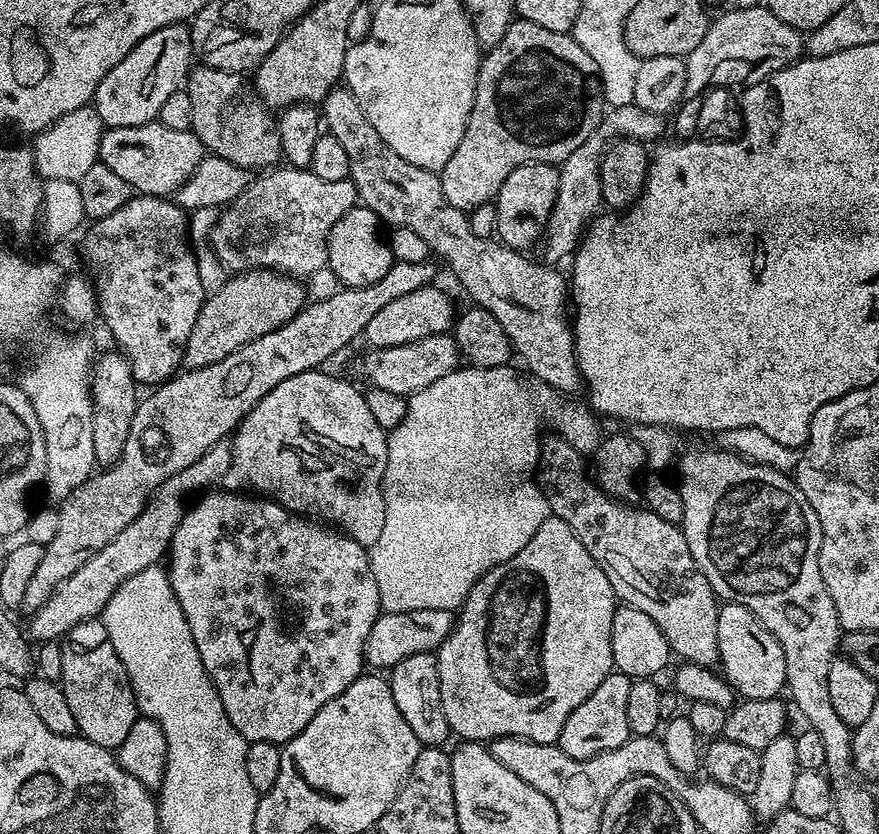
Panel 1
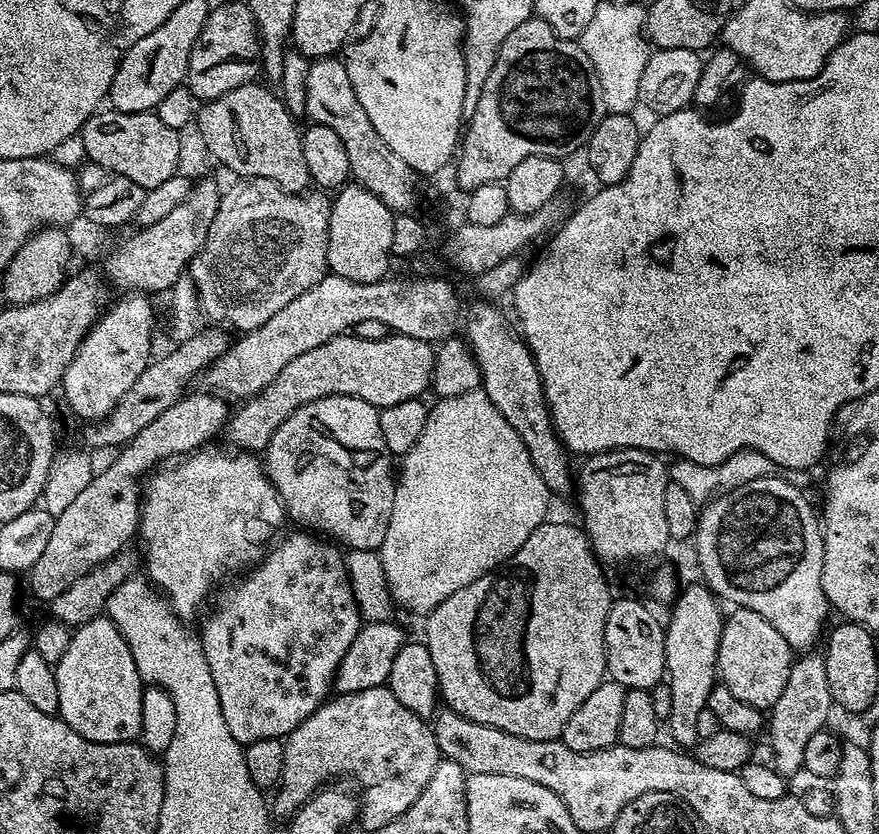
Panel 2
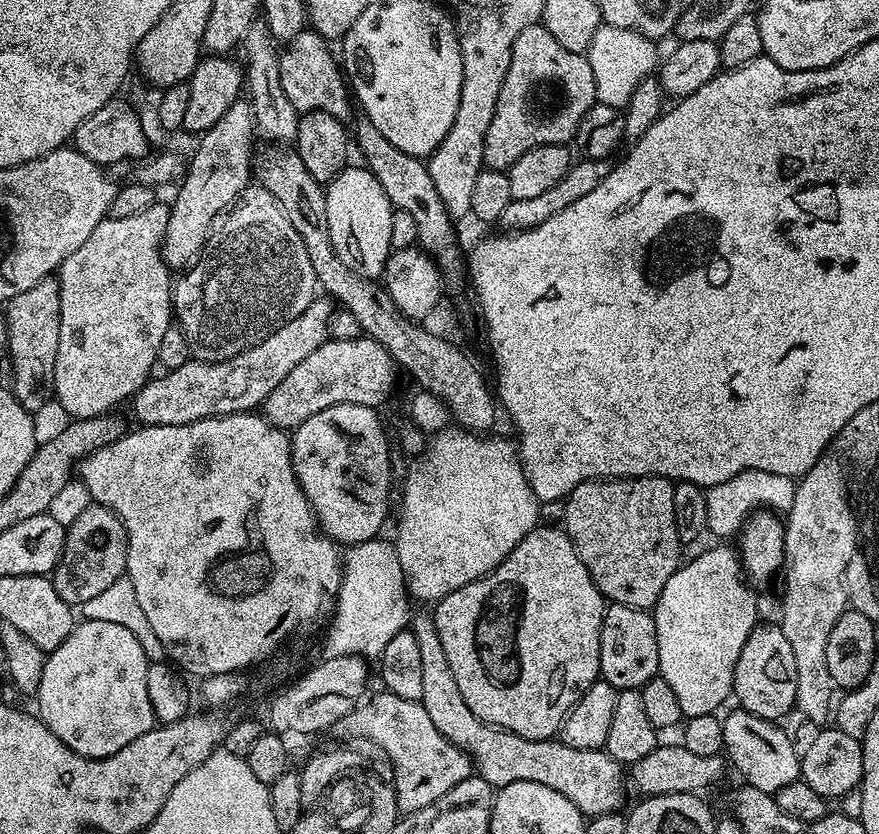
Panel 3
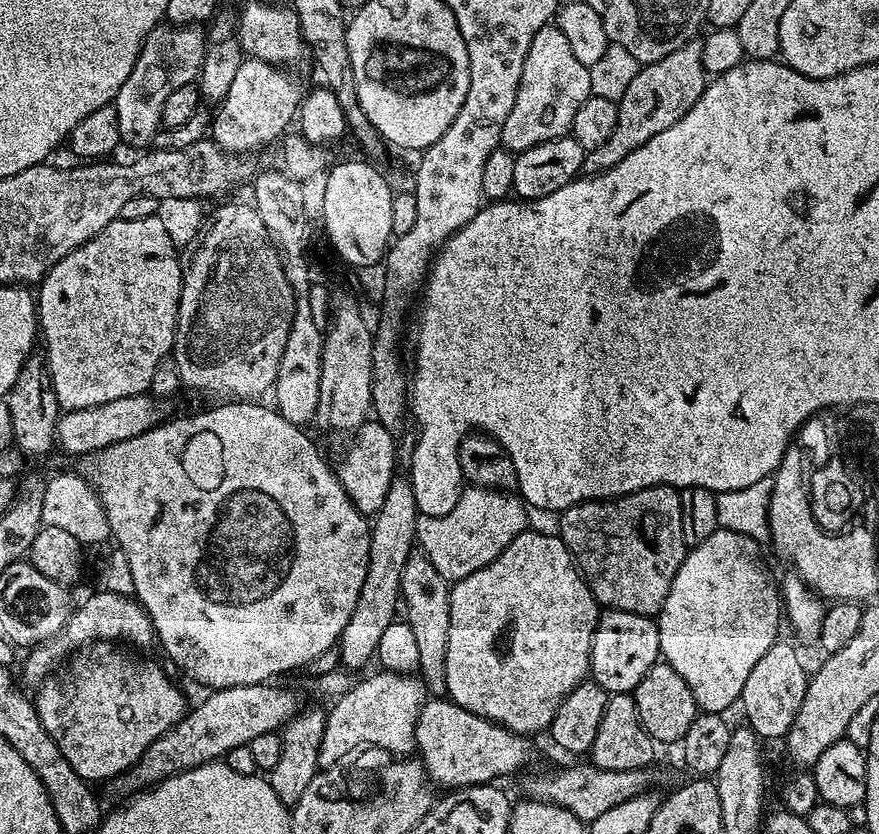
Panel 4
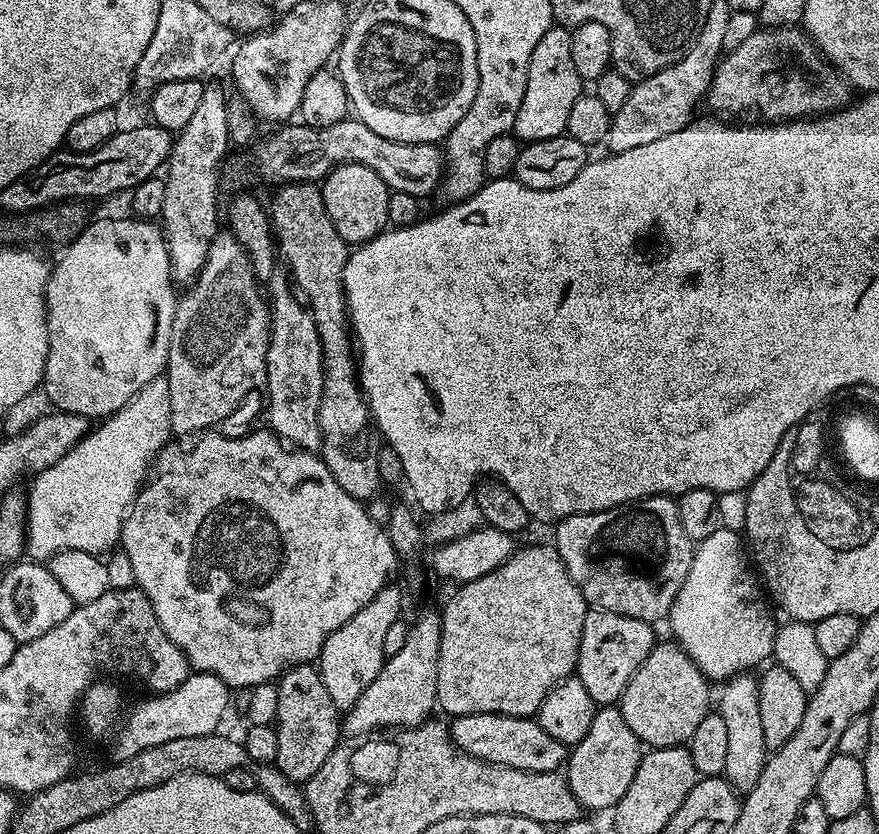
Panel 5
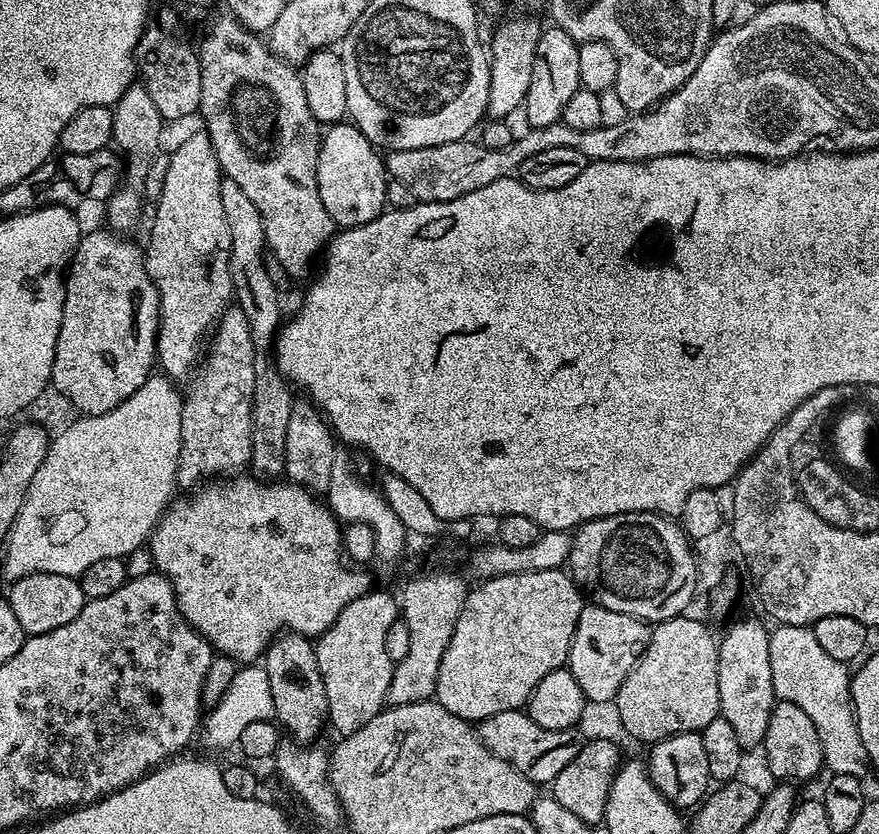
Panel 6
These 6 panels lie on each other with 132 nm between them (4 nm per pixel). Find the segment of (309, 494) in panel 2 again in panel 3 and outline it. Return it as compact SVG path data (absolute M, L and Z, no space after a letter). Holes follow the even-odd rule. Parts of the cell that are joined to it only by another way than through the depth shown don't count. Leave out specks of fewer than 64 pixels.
M357 404L330 406L306 418L306 422L298 425L290 436L292 469L296 472L300 489L308 499L319 527L333 541L344 546L379 537L382 532L380 527L388 516L388 495L392 492L392 456L388 453L388 436L384 433L380 414L377 409Z

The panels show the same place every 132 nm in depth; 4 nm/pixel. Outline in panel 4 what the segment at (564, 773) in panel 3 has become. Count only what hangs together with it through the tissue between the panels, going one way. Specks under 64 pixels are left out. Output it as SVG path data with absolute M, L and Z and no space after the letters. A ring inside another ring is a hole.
M414 550L410 558L406 558L406 566L402 570L400 583L400 599L402 612L406 615L406 623L414 630L414 639L418 642L418 658L420 659L419 675L433 697L445 695L448 672L446 658L450 642L450 584L449 581L434 570L434 562L426 558L426 554Z

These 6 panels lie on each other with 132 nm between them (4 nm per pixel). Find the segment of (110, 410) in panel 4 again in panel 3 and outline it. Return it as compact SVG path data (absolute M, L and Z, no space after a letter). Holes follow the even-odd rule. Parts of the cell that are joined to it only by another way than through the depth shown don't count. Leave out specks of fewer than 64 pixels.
M315 297L302 314L234 358L213 364L190 358L182 366L160 374L164 376L149 379L137 390L130 404L140 419L137 421L144 426L182 426L211 416L233 416L236 412L259 409L274 386L329 339L333 311L334 304L329 297Z

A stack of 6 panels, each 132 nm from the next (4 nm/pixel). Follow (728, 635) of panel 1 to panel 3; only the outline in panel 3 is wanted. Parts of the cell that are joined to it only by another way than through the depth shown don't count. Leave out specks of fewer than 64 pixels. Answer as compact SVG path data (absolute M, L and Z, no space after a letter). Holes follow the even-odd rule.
M757 623L746 638L742 652L738 655L736 669L733 671L732 691L735 703L758 718L766 718L773 722L783 721L783 716L796 707L797 677L794 653L782 628L775 623Z

